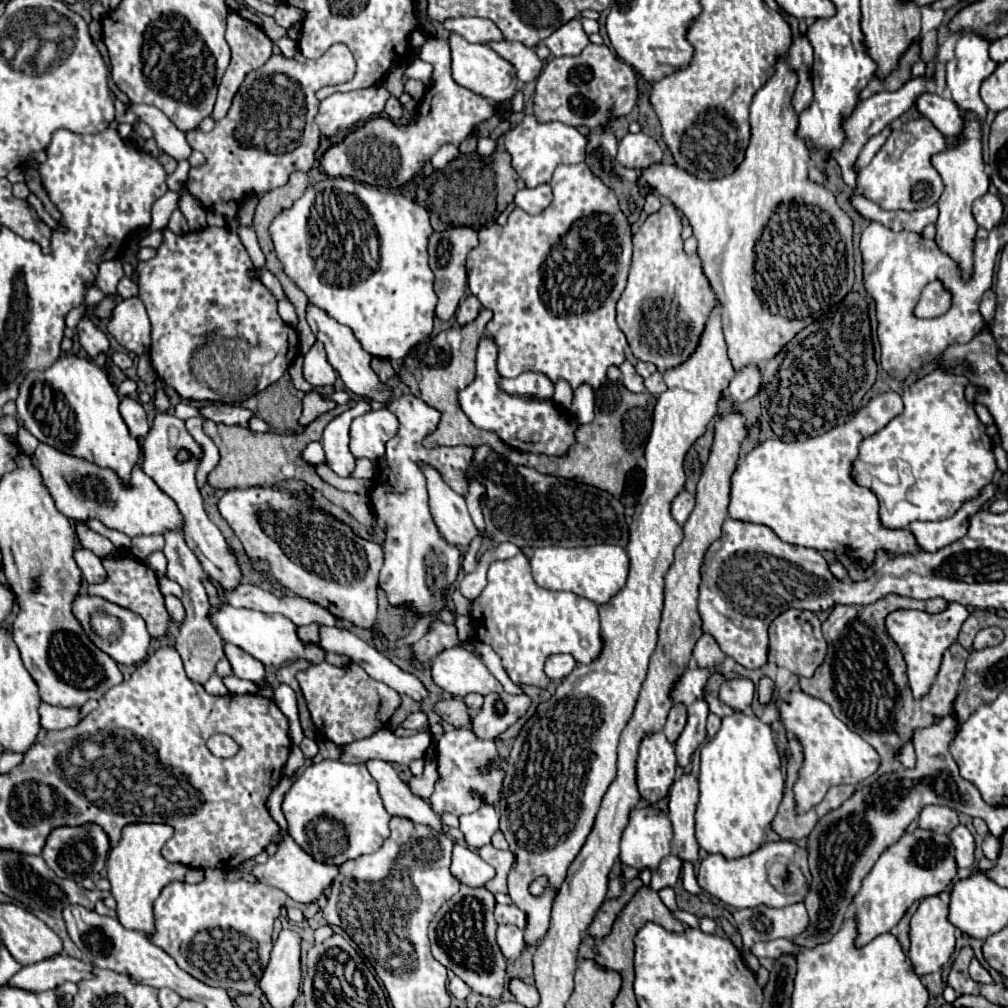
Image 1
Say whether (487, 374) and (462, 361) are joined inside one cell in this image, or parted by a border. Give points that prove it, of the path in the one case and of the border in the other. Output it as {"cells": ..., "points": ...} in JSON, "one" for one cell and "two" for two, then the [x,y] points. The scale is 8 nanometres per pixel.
{"cells":"two","points":[[485,336],[478,344],[475,380],[458,394],[458,402],[463,413],[469,417],[470,422],[473,422],[474,426],[482,429]]}

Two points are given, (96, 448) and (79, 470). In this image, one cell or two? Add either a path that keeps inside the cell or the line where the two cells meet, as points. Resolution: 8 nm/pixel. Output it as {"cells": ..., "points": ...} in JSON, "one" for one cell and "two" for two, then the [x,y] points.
{"cells":"two","points":[[60,451],[77,459],[88,460],[89,463],[94,463],[99,467],[114,471]]}

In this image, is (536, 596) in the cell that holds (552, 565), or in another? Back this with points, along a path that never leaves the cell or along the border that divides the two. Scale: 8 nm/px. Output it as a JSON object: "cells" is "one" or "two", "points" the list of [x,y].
{"cells":"two","points":[[528,558],[533,579],[539,587],[549,589],[549,591],[575,593],[575,595],[586,597],[598,603],[598,606]]}

